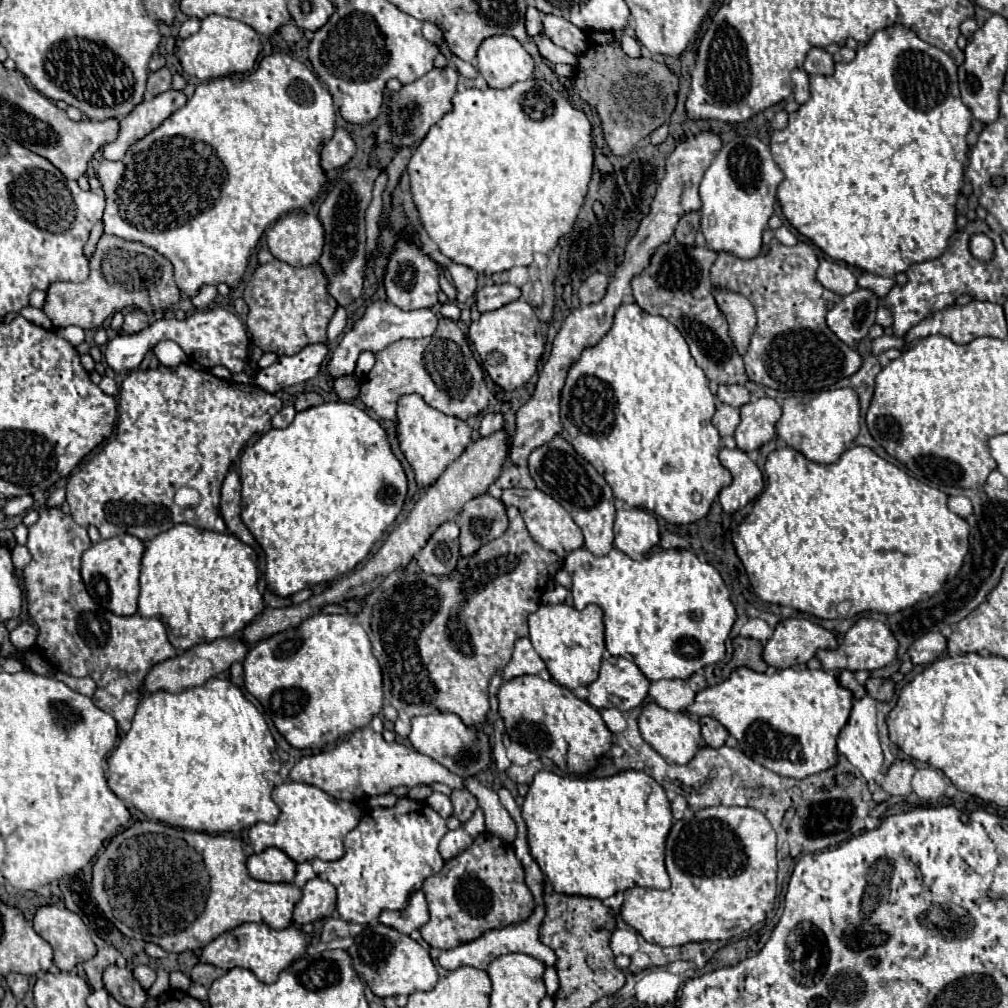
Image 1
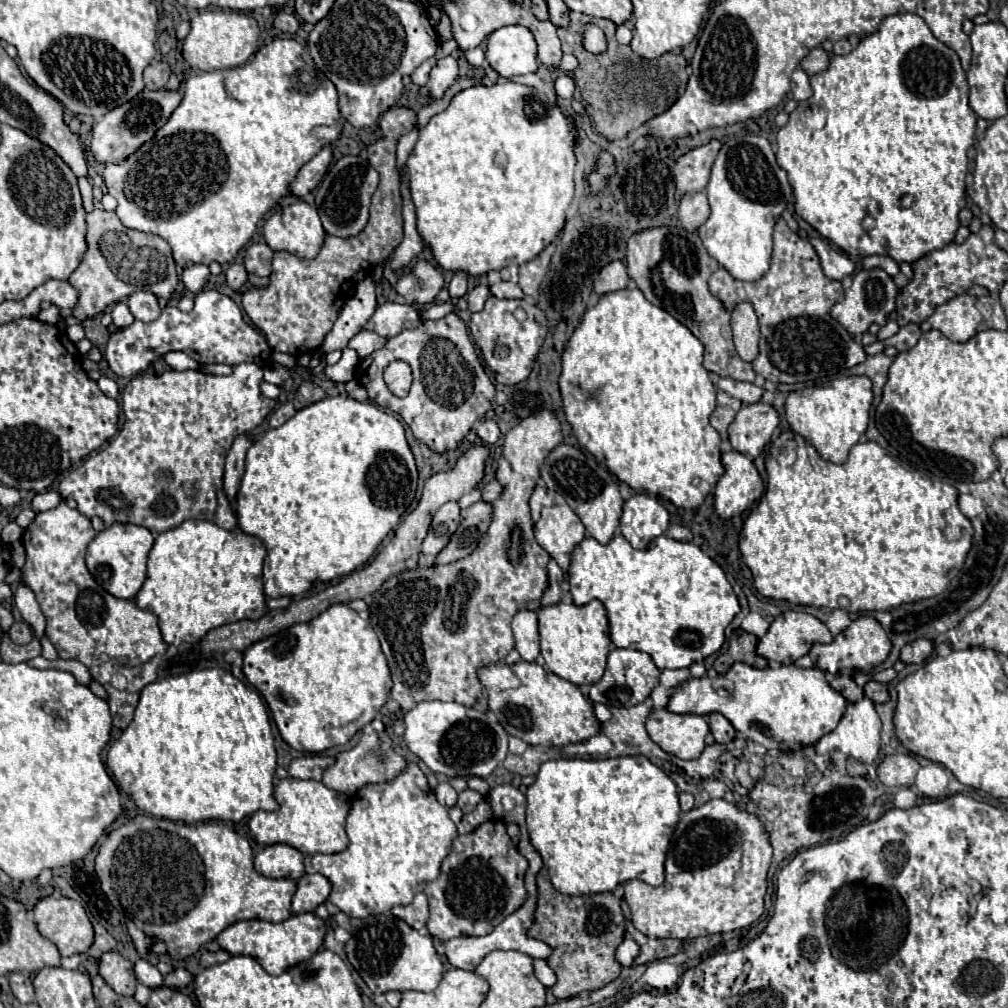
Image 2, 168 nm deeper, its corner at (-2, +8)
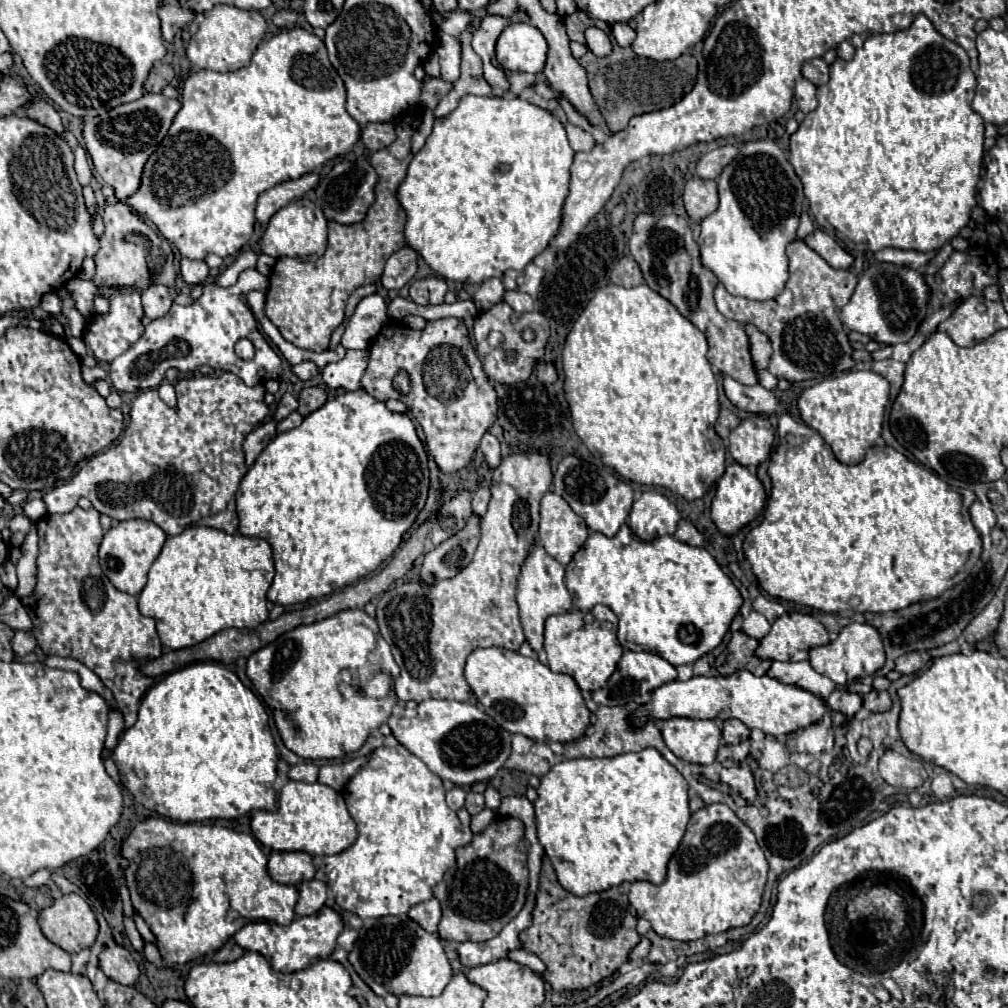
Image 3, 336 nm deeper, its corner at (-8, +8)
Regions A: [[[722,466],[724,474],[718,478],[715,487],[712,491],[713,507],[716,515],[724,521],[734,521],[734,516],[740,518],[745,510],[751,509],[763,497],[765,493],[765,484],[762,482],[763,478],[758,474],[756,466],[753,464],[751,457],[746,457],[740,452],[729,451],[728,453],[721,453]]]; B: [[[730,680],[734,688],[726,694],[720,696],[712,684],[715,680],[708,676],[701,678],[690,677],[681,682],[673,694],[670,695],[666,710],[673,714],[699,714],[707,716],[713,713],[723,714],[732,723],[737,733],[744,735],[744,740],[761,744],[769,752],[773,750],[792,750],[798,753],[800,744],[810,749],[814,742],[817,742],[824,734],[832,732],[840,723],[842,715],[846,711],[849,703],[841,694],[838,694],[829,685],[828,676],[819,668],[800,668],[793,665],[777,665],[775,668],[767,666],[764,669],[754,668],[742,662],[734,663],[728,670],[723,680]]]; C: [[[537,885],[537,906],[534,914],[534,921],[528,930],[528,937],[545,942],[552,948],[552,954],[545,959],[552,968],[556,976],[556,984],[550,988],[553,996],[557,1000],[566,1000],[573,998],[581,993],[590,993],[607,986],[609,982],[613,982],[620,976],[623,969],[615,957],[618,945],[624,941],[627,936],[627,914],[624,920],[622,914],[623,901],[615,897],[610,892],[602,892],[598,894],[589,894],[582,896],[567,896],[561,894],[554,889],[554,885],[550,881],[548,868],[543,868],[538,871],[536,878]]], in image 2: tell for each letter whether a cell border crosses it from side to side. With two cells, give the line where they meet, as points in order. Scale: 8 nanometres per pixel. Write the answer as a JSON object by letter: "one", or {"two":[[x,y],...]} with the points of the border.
{"A":"one","B":"one","C":"one"}

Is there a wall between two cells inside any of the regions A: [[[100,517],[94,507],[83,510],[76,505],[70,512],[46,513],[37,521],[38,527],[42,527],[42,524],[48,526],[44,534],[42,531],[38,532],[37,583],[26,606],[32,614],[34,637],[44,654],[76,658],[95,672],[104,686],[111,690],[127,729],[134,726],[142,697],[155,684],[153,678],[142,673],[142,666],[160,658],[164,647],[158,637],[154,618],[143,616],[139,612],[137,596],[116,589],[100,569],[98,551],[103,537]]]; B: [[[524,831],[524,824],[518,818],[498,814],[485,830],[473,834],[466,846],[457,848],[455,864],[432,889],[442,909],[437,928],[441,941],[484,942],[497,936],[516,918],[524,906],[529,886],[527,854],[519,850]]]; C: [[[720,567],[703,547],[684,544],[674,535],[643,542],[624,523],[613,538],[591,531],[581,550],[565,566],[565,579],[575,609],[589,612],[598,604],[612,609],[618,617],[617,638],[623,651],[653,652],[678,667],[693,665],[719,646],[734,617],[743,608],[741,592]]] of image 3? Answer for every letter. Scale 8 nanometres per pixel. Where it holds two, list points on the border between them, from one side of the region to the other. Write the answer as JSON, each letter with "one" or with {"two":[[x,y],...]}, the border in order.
{"A":"one","B":"one","C":"one"}

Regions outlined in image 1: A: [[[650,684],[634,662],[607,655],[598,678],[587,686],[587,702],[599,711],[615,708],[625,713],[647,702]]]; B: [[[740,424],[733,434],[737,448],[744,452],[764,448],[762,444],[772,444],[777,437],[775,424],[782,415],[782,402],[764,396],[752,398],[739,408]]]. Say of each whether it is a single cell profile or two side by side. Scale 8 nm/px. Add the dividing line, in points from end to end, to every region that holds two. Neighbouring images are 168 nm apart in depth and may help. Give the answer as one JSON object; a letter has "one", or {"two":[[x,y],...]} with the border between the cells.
{"A":"one","B":"one"}

